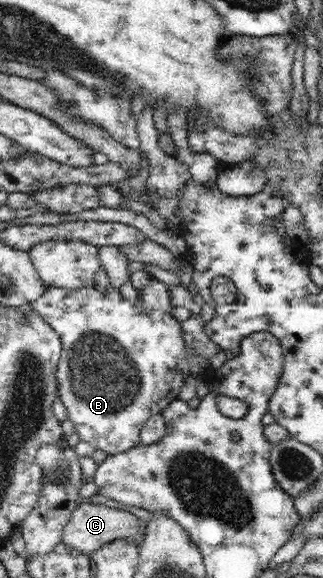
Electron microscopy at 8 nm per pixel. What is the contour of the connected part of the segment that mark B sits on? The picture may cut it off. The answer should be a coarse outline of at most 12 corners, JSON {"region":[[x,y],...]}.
{"region":[[167,285],[32,306],[62,342],[81,441],[109,456],[179,402],[193,351]]}

